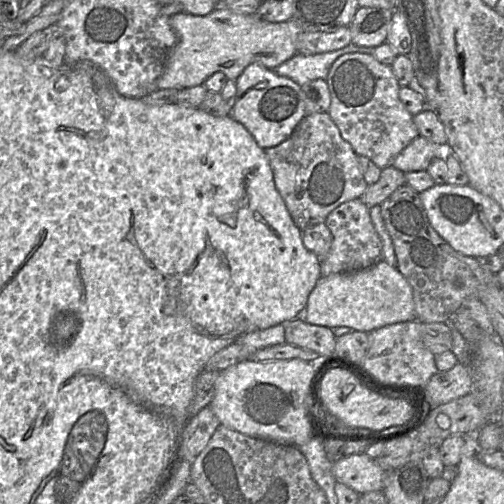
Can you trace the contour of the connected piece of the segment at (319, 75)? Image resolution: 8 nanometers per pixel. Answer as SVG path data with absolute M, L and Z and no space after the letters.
M350 43L332 52L314 55L297 53L291 59L274 69L274 71L278 75L287 77L302 87L316 79L326 80L332 64L340 56L347 53L373 54L374 49L374 47L358 46Z

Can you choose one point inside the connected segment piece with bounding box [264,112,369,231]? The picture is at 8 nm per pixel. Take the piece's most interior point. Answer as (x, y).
(315, 170)

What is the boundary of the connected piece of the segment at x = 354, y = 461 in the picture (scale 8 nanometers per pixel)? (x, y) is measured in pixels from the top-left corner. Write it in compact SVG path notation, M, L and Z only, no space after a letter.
M366 453L348 455L333 463L332 473L341 482L359 494L382 490L386 471Z

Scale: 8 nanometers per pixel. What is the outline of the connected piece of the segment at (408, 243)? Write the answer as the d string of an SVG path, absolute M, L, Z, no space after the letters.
M409 185L397 188L381 205L381 216L391 237L397 258L397 269L412 287L415 320L421 323L448 323L467 298L478 298L479 286L500 286L496 274L484 269L476 258L454 250L431 226L419 193Z

